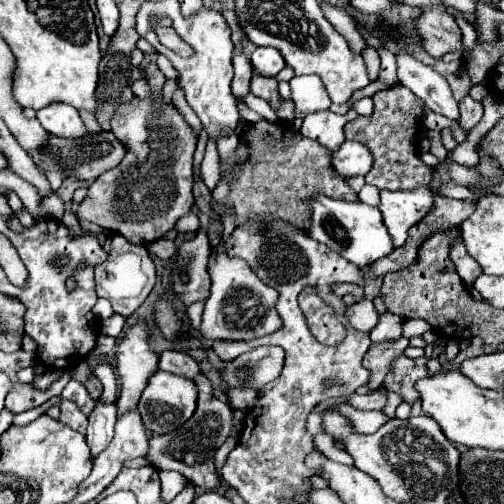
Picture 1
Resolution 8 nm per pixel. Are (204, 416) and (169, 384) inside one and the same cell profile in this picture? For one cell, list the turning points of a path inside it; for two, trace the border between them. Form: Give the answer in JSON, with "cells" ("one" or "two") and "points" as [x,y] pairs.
{"cells":"two","points":[[154,435],[171,434],[180,429],[180,426],[185,424],[194,415],[199,398],[198,387],[195,381]]}

